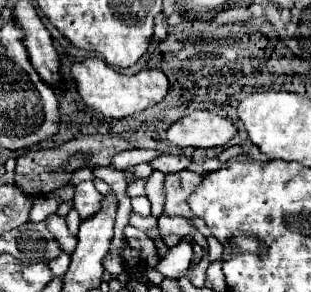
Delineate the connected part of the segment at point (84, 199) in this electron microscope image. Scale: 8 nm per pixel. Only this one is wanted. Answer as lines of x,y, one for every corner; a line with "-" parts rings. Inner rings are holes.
82,181
76,185
76,193
74,193
72,201
74,201
74,209
80,213
80,217
88,219
100,209
102,195
96,191
92,181

